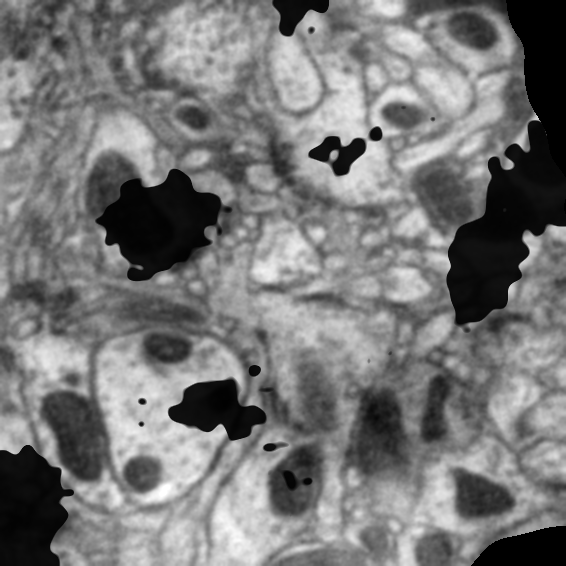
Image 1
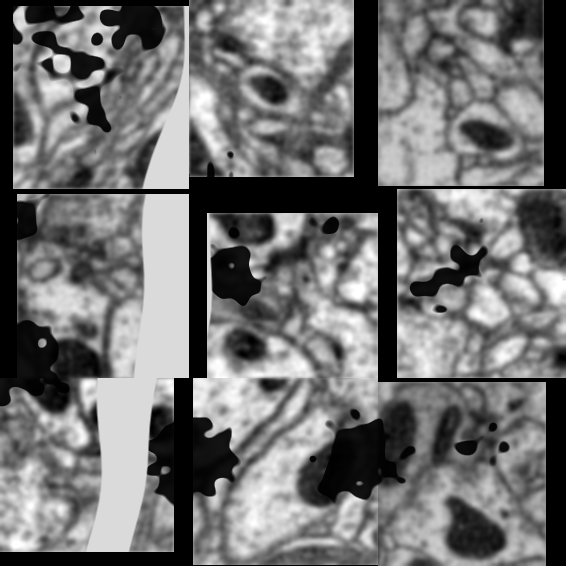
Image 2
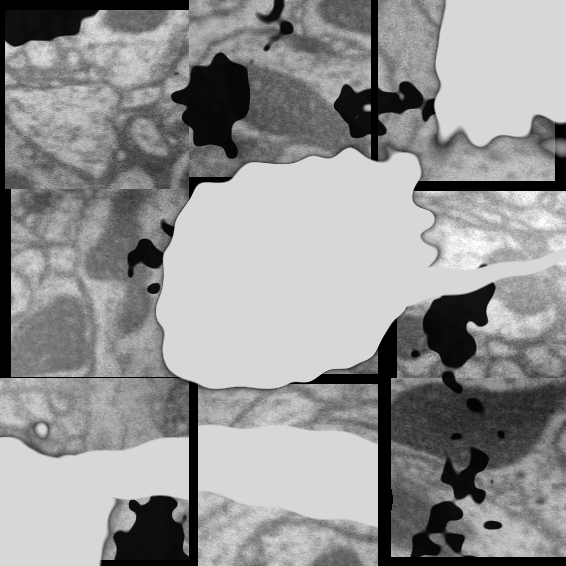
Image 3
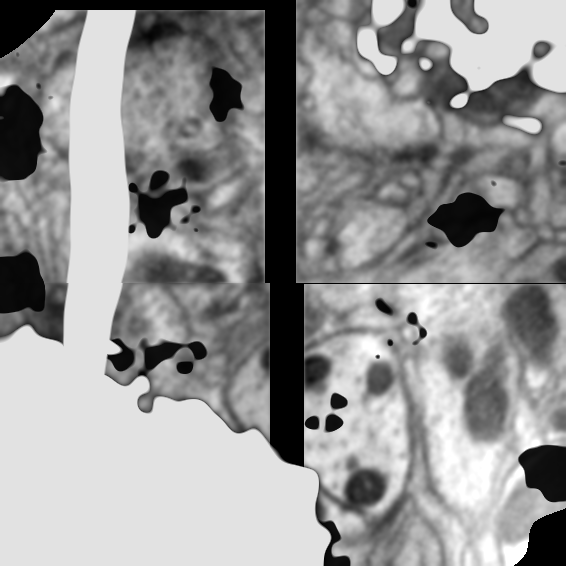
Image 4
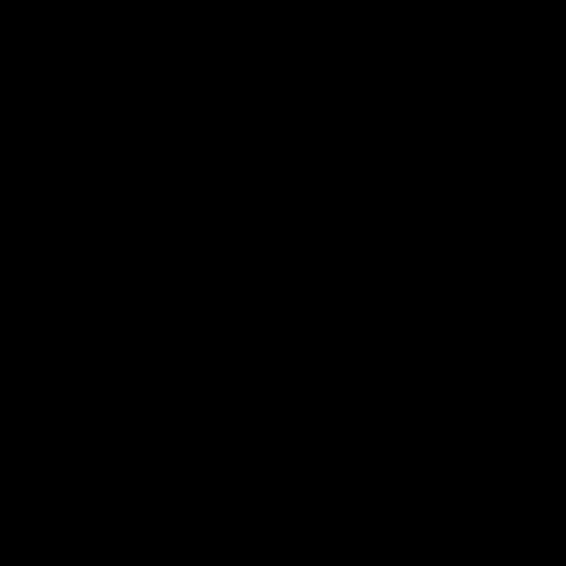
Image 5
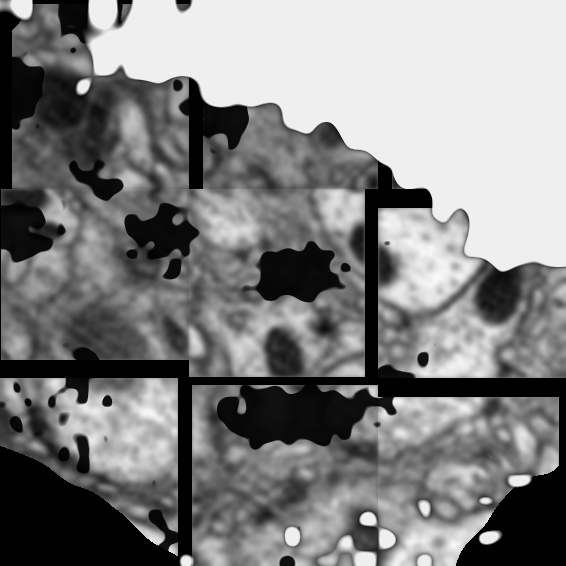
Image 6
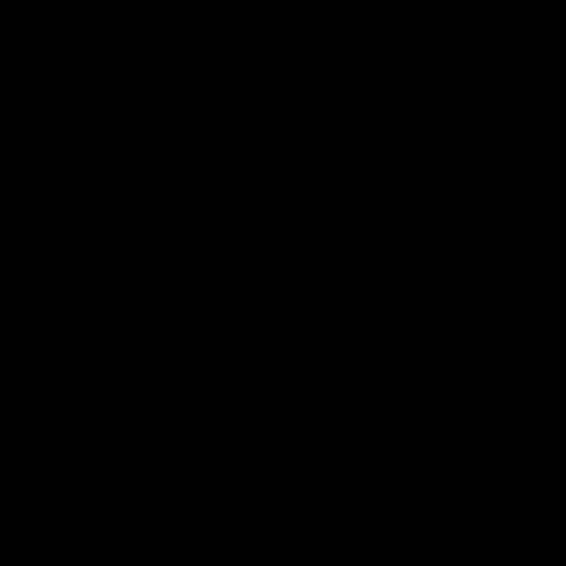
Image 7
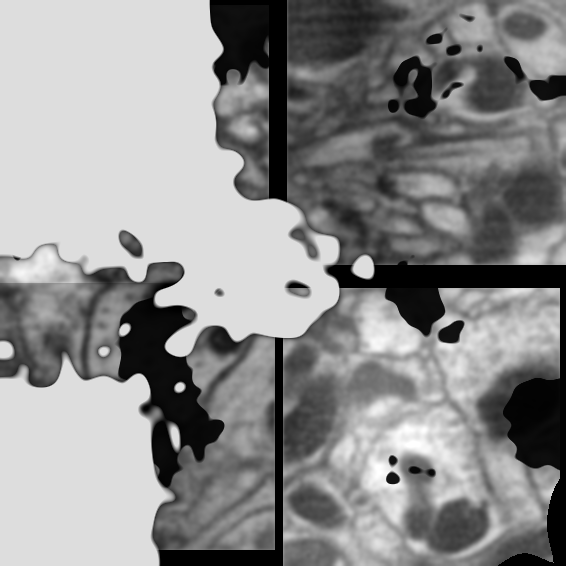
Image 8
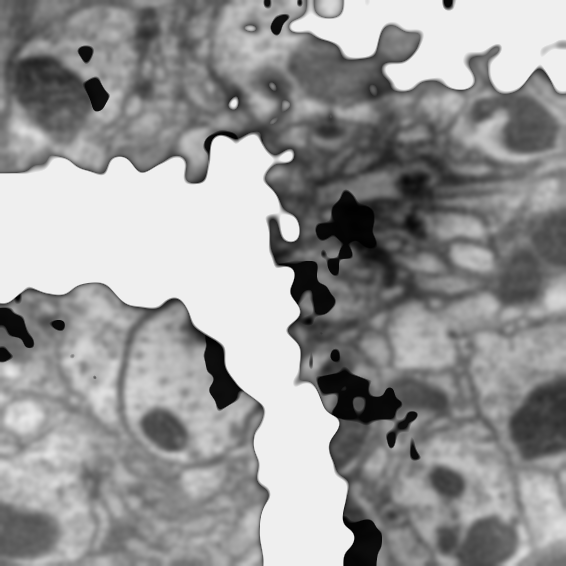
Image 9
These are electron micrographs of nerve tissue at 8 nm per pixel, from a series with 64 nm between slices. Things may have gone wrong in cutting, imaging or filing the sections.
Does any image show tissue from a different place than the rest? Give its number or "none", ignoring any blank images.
3

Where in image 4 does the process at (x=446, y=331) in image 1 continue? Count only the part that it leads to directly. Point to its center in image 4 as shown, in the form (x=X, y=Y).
(x=540, y=197)

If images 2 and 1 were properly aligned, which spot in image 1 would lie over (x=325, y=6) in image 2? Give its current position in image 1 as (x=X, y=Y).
(x=228, y=27)

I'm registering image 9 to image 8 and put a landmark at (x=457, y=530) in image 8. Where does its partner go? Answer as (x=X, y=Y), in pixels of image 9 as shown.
(x=487, y=547)

